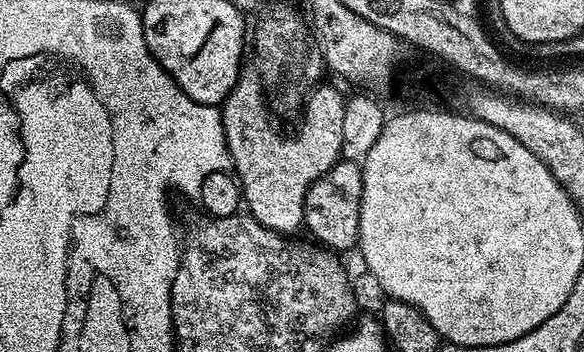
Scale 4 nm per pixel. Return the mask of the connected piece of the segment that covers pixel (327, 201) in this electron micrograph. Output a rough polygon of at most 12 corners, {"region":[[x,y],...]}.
{"region":[[339,160],[306,193],[305,229],[354,250],[362,168]]}

